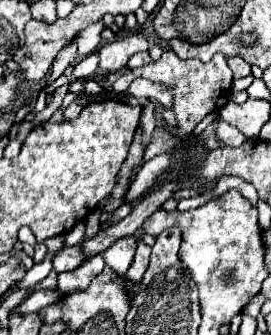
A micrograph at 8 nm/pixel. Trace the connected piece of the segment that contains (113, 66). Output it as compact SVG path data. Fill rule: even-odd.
M139 34L117 38L115 42L109 42L99 50L99 58L101 58L99 68L105 70L105 72L117 72L123 66L127 66L127 60L135 52L143 52L147 48L149 48L147 40L143 36L139 36Z

